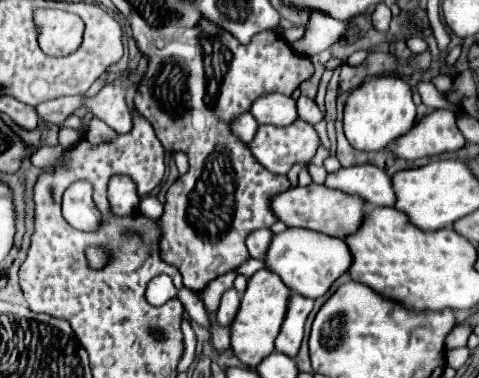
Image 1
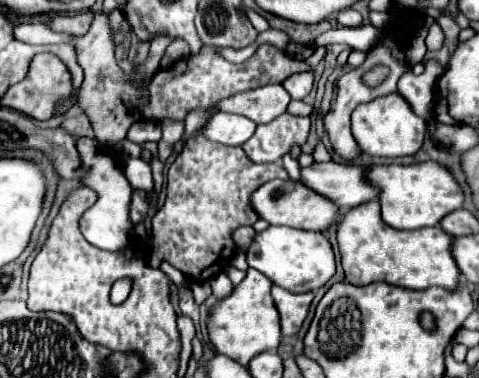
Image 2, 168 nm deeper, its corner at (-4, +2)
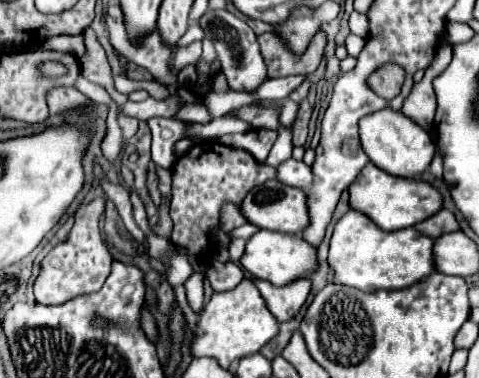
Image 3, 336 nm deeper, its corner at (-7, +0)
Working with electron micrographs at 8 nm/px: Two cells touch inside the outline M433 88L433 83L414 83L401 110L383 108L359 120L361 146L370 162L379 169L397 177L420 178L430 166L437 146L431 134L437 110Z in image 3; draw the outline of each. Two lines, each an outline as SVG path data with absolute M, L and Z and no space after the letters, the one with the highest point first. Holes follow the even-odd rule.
M414 83L400 110L428 132L434 131L437 110L437 99L433 88L433 83Z
M383 108L363 117L358 122L358 132L370 162L397 177L420 178L430 166L437 146L431 132L396 109Z

